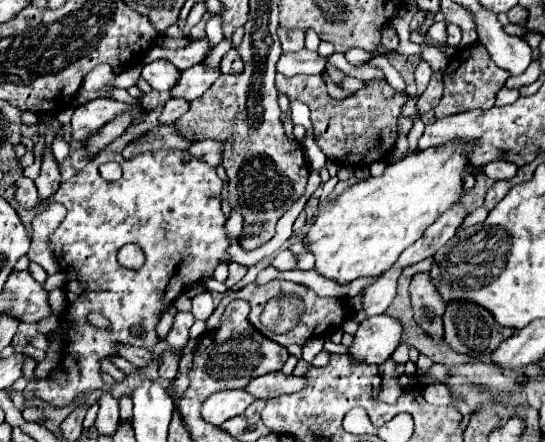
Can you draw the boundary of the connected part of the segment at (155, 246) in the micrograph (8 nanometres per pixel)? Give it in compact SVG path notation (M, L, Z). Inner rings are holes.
M101 151L85 169L61 183L49 201L63 203L67 217L49 239L61 269L67 273L67 321L73 331L65 349L63 369L69 373L69 383L59 387L43 379L37 385L41 399L61 407L85 391L101 389L99 359L115 355L115 341L137 347L157 343L155 325L171 301L197 279L211 275L221 261L229 263L225 251L229 245L225 233L227 219L221 213L221 183L215 169L193 159L187 151L151 151L131 161L125 161L121 153ZM107 161L117 161L123 167L121 179L127 185L123 181L105 181L99 175L99 163ZM137 179L149 179L149 187L143 187ZM125 243L135 243L145 251L145 265L141 269L127 269L117 263L117 251ZM93 311L107 317L111 327L99 329L87 323ZM133 325L139 325L143 333L133 335Z

